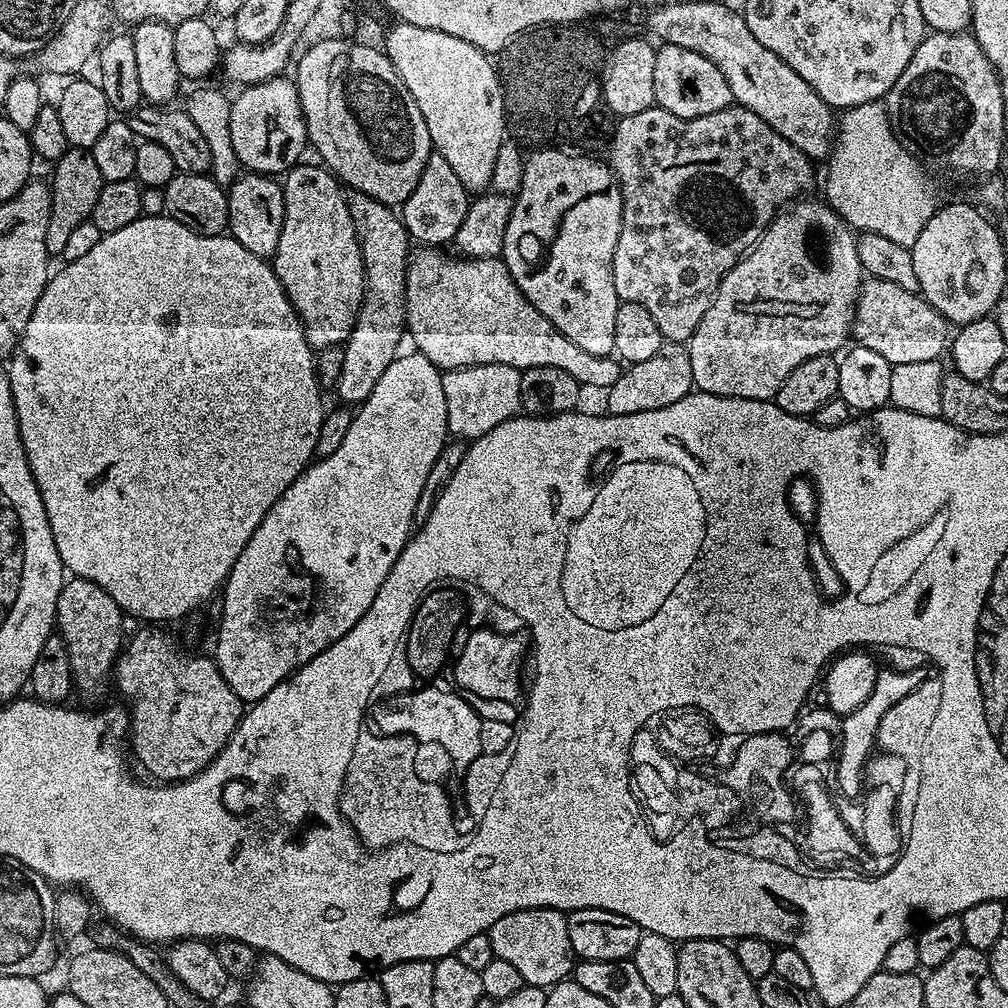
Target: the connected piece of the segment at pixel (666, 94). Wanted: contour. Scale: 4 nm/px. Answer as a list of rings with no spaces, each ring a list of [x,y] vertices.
[[[673,44],[656,48],[654,94],[659,107],[687,120],[714,114],[733,103],[732,91],[726,86],[726,78],[722,78],[722,70],[718,70],[710,58],[702,58],[702,54],[694,54],[694,50],[682,50],[682,46]]]

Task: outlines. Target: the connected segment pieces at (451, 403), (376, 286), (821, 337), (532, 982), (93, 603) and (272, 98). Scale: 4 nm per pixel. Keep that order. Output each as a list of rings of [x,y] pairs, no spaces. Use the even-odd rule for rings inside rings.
[[[498,363],[443,371],[442,390],[446,397],[449,433],[464,440],[473,440],[517,415],[521,411],[520,373],[517,368]]]
[[[348,188],[344,197],[350,210],[350,222],[354,222],[358,246],[362,250],[364,297],[352,333],[343,343],[345,358],[341,374],[335,382],[334,392],[344,399],[341,401],[345,405],[359,406],[372,393],[386,366],[390,366],[390,362],[396,359],[401,351],[400,339],[405,339],[406,336],[404,299],[406,270],[410,259],[410,251],[408,252],[410,237],[404,229],[403,219],[397,213],[395,216],[392,213],[395,211],[389,205],[370,198],[370,194],[362,194],[362,190],[353,188]]]
[[[812,198],[789,203],[761,234],[756,247],[722,278],[710,310],[702,314],[702,322],[686,342],[692,382],[699,391],[771,401],[794,366],[802,366],[806,358],[839,353],[849,343],[856,300],[866,276],[858,262],[857,233],[829,204],[808,199]]]
[[[527,908],[498,918],[487,931],[495,959],[510,962],[522,974],[525,985],[549,989],[553,984],[569,979],[574,967],[570,946],[568,917],[558,908]]]
[[[72,578],[64,585],[58,594],[56,607],[55,631],[66,642],[66,654],[70,654],[72,679],[75,687],[84,692],[92,692],[104,684],[104,679],[109,679],[113,671],[117,656],[122,651],[126,637],[122,634],[122,618],[118,602],[89,580]]]
[[[286,76],[272,77],[262,83],[243,87],[237,98],[231,101],[230,134],[235,156],[247,170],[261,175],[278,176],[299,163],[298,157],[307,147],[305,118],[301,114],[301,100],[298,98],[295,83]]]

